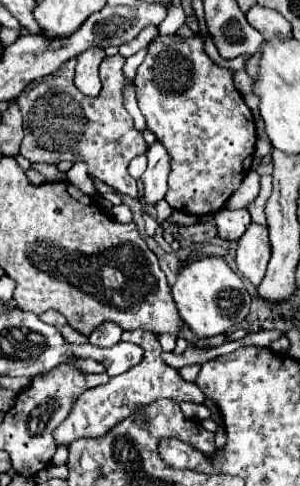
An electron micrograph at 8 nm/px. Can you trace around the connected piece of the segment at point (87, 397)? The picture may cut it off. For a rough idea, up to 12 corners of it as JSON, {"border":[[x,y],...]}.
{"border":[[122,332],[144,360],[84,392],[54,430],[58,446],[104,436],[160,398],[202,404],[160,358],[158,334]]}

